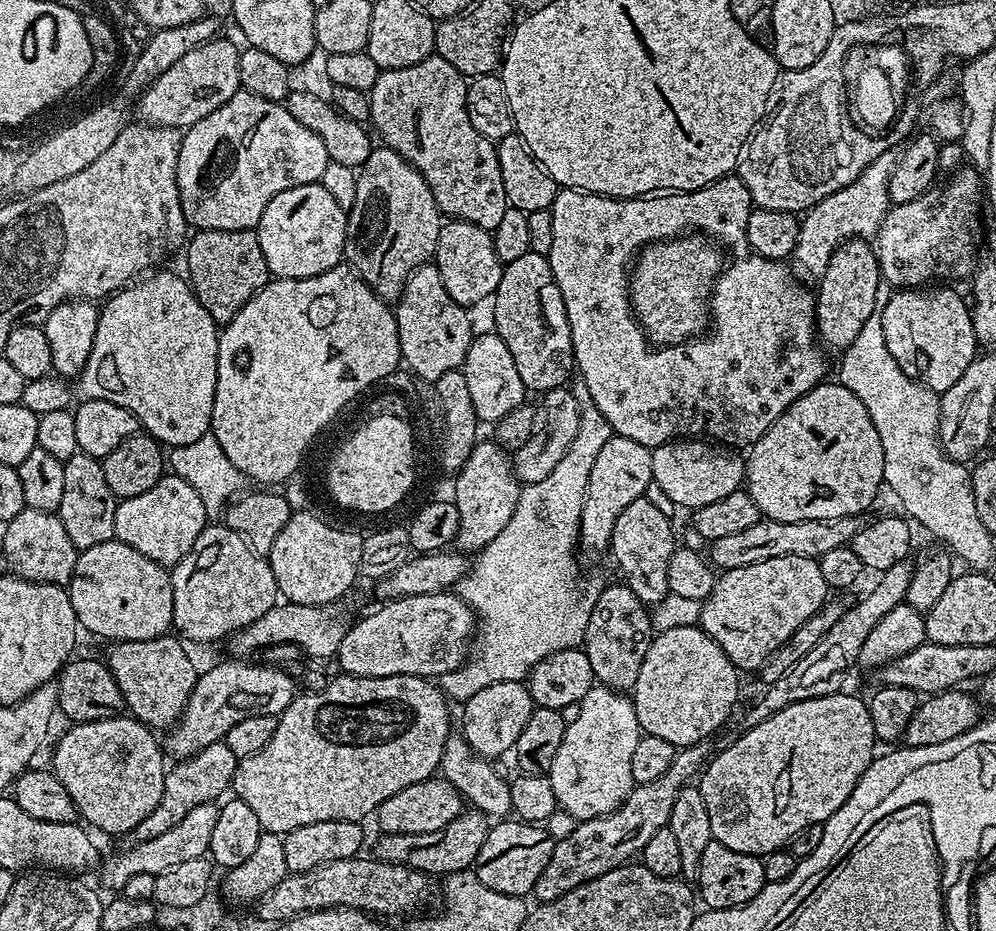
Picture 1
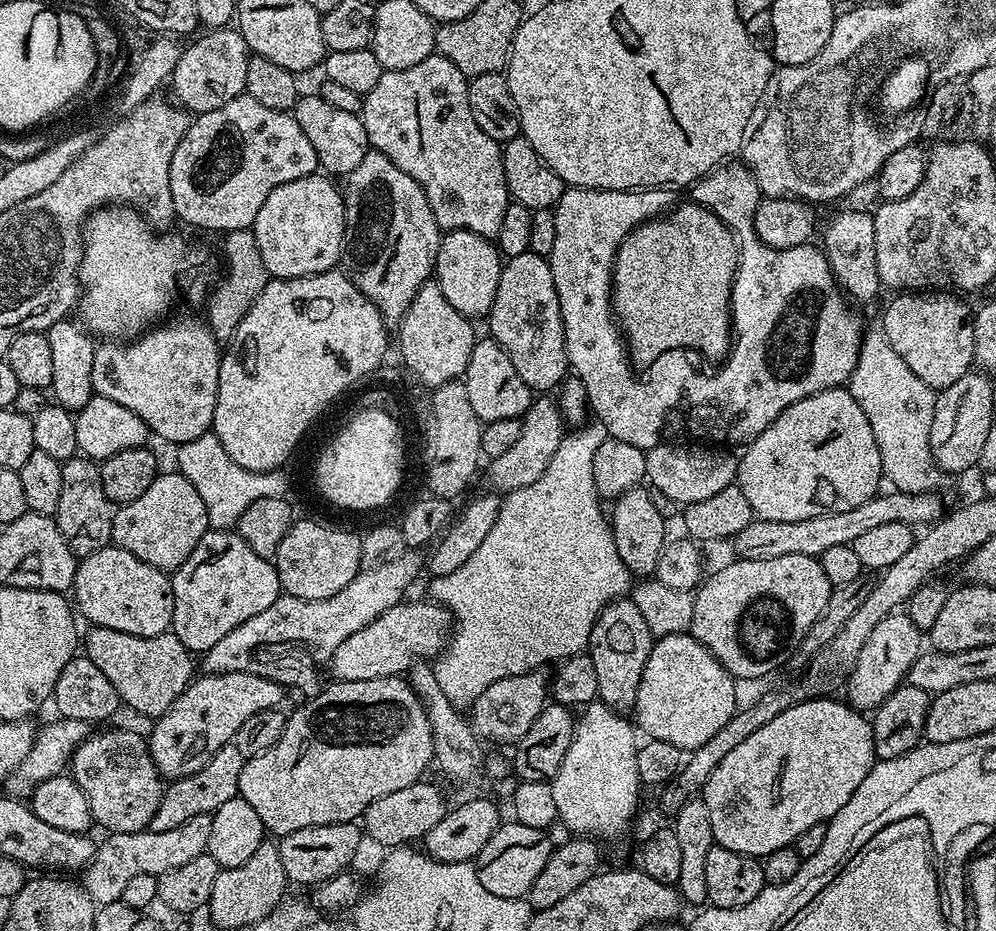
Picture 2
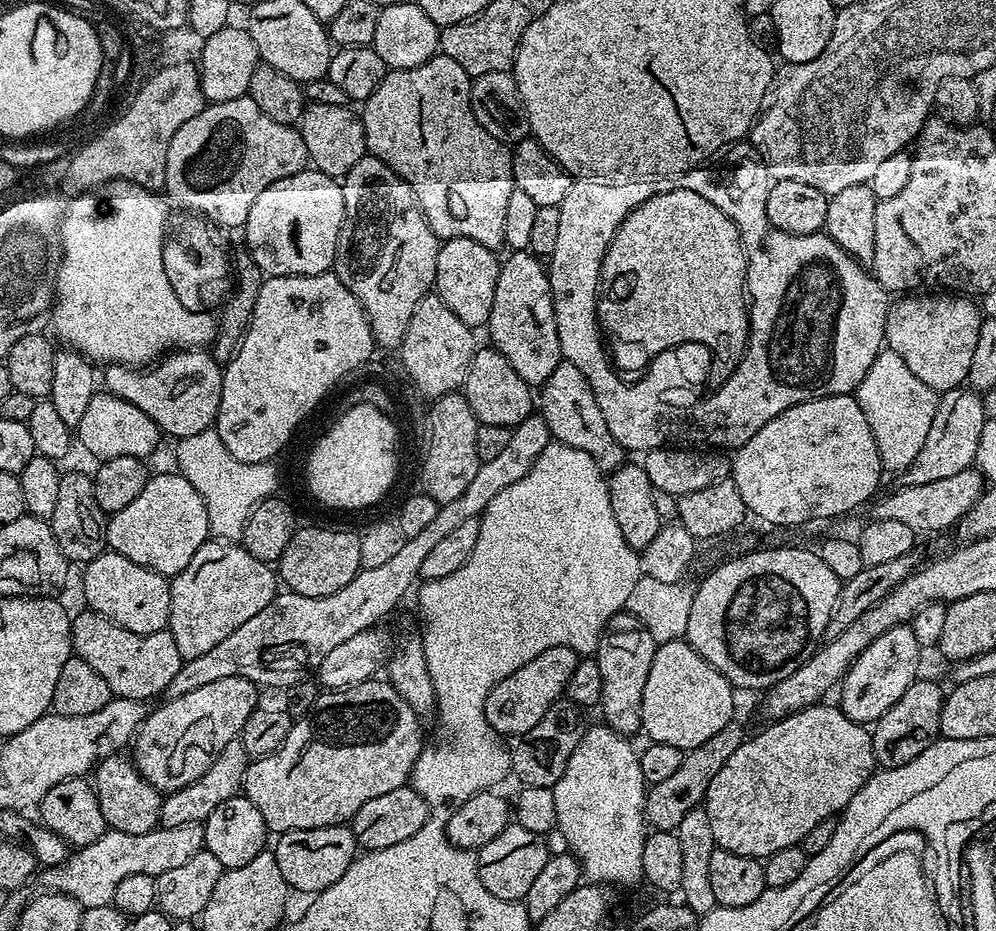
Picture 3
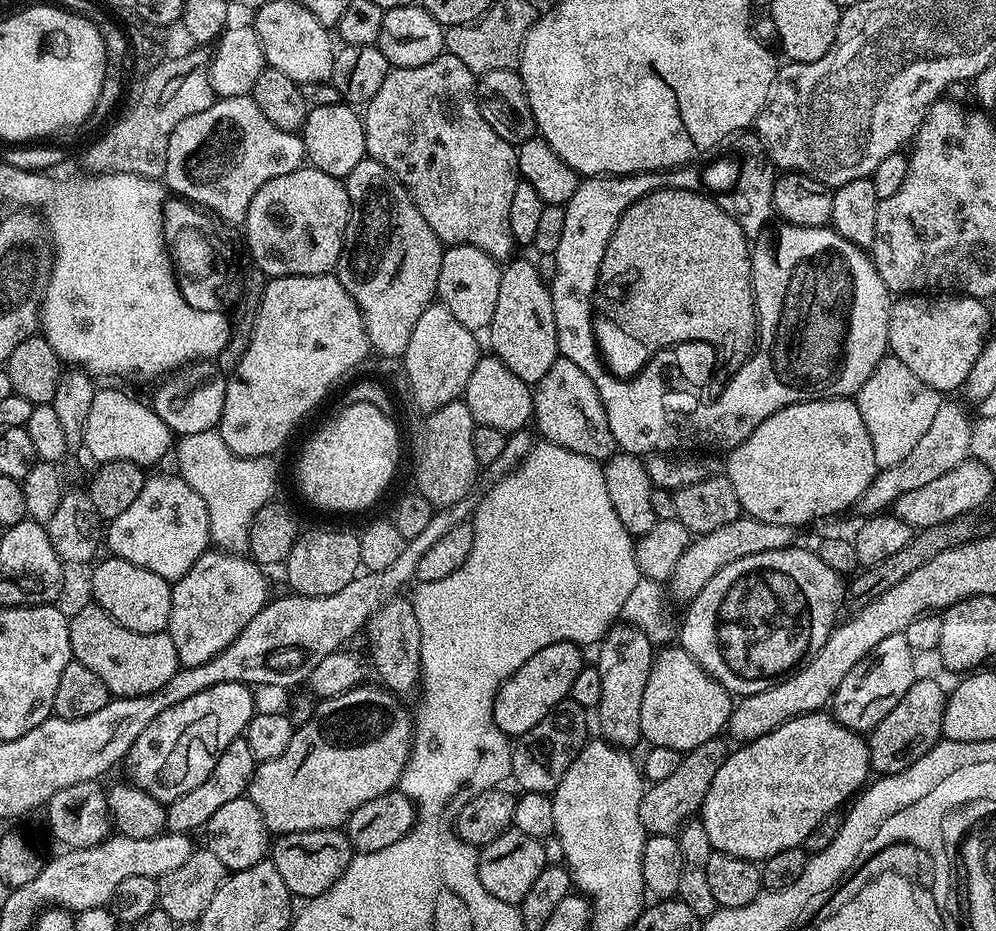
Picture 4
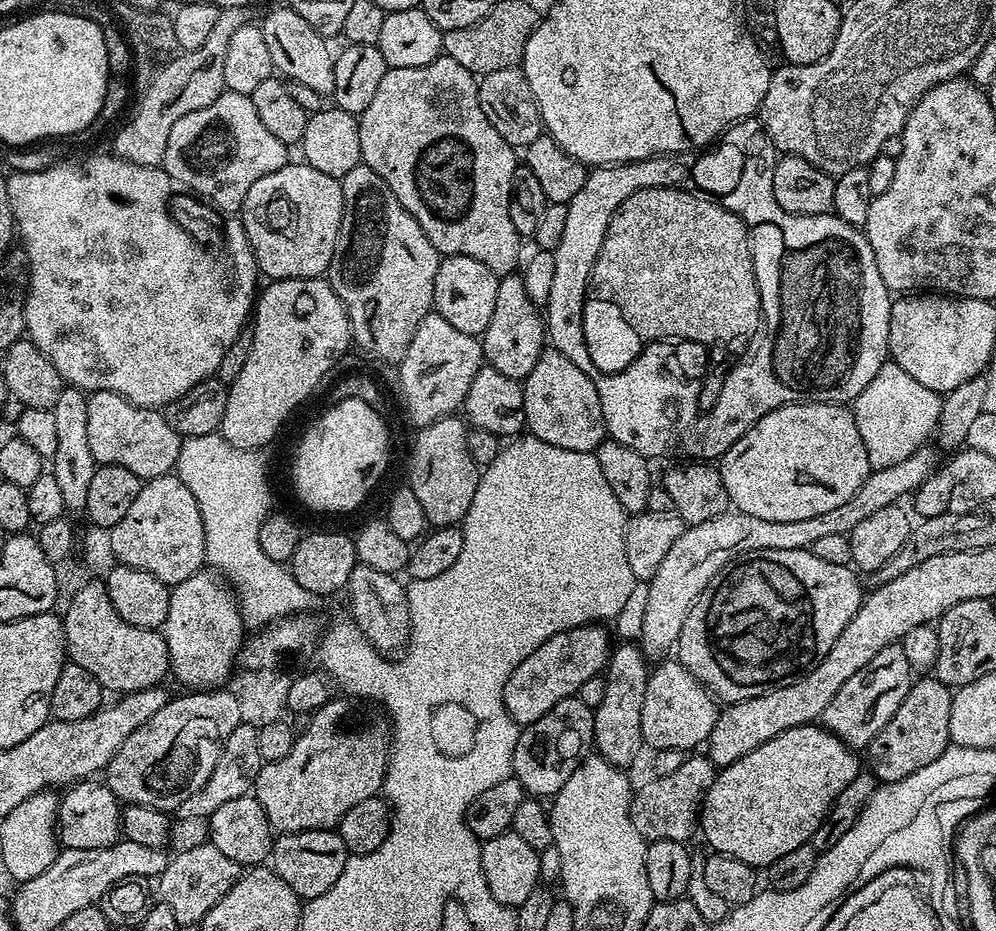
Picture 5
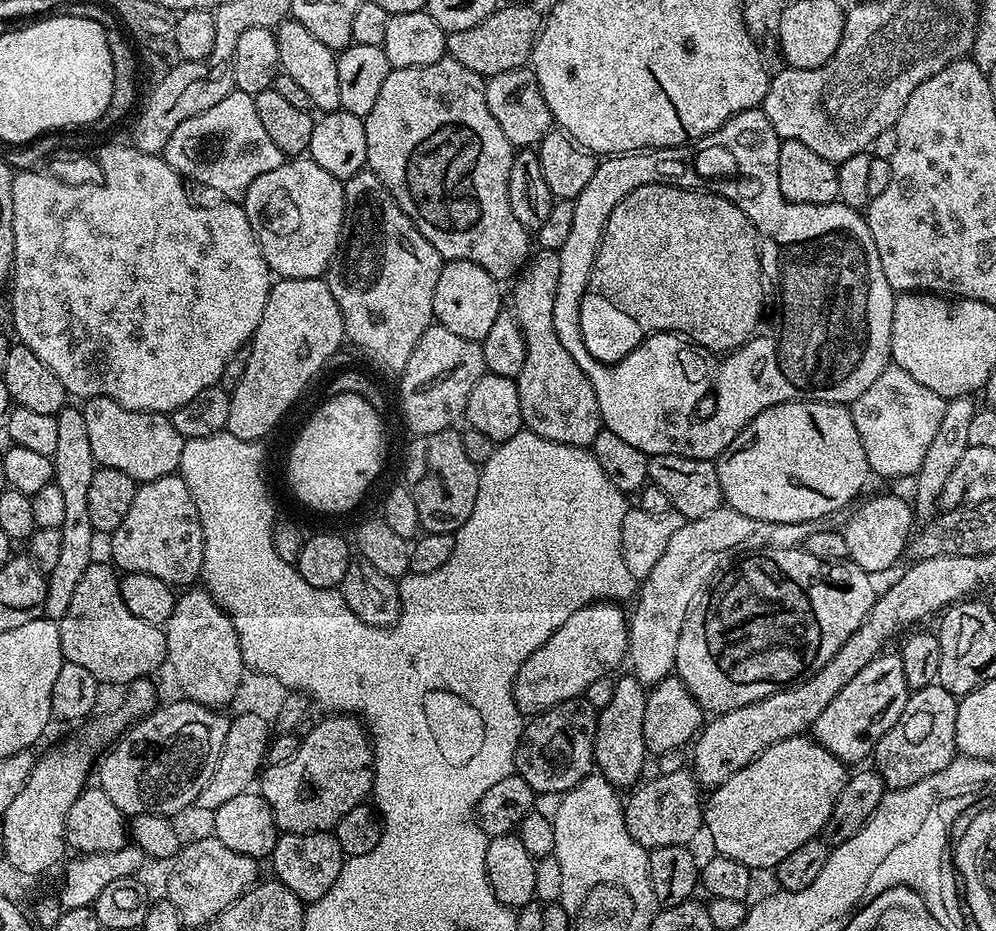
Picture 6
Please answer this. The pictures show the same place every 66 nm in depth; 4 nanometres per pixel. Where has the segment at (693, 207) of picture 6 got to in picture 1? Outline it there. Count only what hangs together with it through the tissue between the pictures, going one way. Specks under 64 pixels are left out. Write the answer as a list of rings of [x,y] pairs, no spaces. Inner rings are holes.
[[[704,234],[657,240],[640,249],[630,269],[628,299],[632,301],[632,315],[640,323],[649,344],[683,344],[707,329],[704,327],[708,324],[708,299],[714,296],[716,280],[726,267],[719,251],[721,249]]]

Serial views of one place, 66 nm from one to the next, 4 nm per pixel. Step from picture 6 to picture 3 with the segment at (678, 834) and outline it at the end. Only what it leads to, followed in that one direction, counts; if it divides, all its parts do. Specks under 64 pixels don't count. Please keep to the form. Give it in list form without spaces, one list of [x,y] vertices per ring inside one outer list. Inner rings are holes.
[[[736,722],[728,724],[722,730],[718,730],[718,734],[710,738],[710,742],[702,742],[702,746],[685,751],[684,761],[682,766],[678,766],[678,771],[672,777],[647,789],[644,797],[644,814],[647,823],[653,829],[671,832],[680,825],[682,818],[686,818],[686,814],[690,814],[690,810],[703,805],[704,795],[714,774],[722,770],[726,758],[730,758],[730,754],[734,754],[734,750],[738,750],[738,746],[746,739],[746,732],[743,732],[738,724]]]

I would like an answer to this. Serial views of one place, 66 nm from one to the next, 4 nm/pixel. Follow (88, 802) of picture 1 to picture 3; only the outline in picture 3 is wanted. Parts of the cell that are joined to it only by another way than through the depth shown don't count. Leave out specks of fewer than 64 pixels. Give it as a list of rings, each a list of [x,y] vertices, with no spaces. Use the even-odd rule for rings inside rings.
[[[127,755],[107,756],[94,769],[94,787],[98,806],[102,806],[102,818],[113,832],[122,834],[150,834],[160,824],[160,802],[162,794],[150,782],[142,778]]]

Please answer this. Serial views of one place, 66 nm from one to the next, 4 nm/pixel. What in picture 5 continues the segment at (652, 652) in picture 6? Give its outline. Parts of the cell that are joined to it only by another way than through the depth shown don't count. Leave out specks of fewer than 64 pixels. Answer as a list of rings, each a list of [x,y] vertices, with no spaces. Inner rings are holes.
[[[925,446],[897,465],[871,471],[866,482],[858,486],[850,502],[842,502],[842,506],[835,510],[826,510],[826,514],[802,518],[802,522],[766,522],[766,518],[750,518],[750,514],[729,510],[718,518],[710,518],[710,522],[687,525],[678,542],[670,546],[666,558],[662,558],[654,578],[647,581],[648,597],[644,600],[644,613],[640,616],[640,651],[649,661],[659,662],[675,649],[682,634],[682,626],[686,626],[692,602],[702,595],[714,574],[722,571],[725,564],[740,559],[746,552],[811,549],[812,544],[818,542],[818,538],[829,534],[848,536],[854,526],[870,518],[870,514],[882,510],[885,506],[899,503],[906,494],[915,493],[938,467],[935,451],[937,452],[935,447]]]

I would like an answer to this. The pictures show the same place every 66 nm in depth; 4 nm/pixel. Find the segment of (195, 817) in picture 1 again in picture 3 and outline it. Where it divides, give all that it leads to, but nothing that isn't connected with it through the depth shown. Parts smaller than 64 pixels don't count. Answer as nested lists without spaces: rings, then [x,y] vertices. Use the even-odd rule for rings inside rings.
[[[187,824],[186,826],[174,826],[165,828],[157,826],[150,834],[122,834],[106,830],[98,842],[90,842],[90,846],[77,848],[58,865],[45,867],[44,873],[45,889],[53,892],[61,892],[70,898],[74,898],[80,904],[81,909],[106,906],[112,903],[114,890],[118,887],[118,882],[122,878],[130,878],[130,874],[146,874],[147,876],[161,876],[166,874],[166,870],[174,870],[177,866],[182,866],[194,854],[198,854],[204,848],[204,826],[203,824]]]

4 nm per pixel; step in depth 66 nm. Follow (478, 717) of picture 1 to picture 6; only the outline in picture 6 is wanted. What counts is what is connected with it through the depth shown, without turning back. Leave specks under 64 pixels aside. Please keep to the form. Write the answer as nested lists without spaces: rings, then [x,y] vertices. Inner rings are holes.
[[[593,602],[582,606],[582,610],[570,614],[564,625],[554,634],[550,634],[550,638],[546,638],[546,642],[542,642],[542,646],[538,646],[538,650],[534,650],[534,654],[530,654],[530,658],[526,658],[526,662],[520,664],[518,674],[512,683],[512,697],[521,716],[525,718],[539,716],[541,712],[550,710],[562,702],[583,697],[590,682],[615,673],[615,668],[625,663],[628,655],[630,620],[626,612],[620,608],[623,607],[616,602]]]

